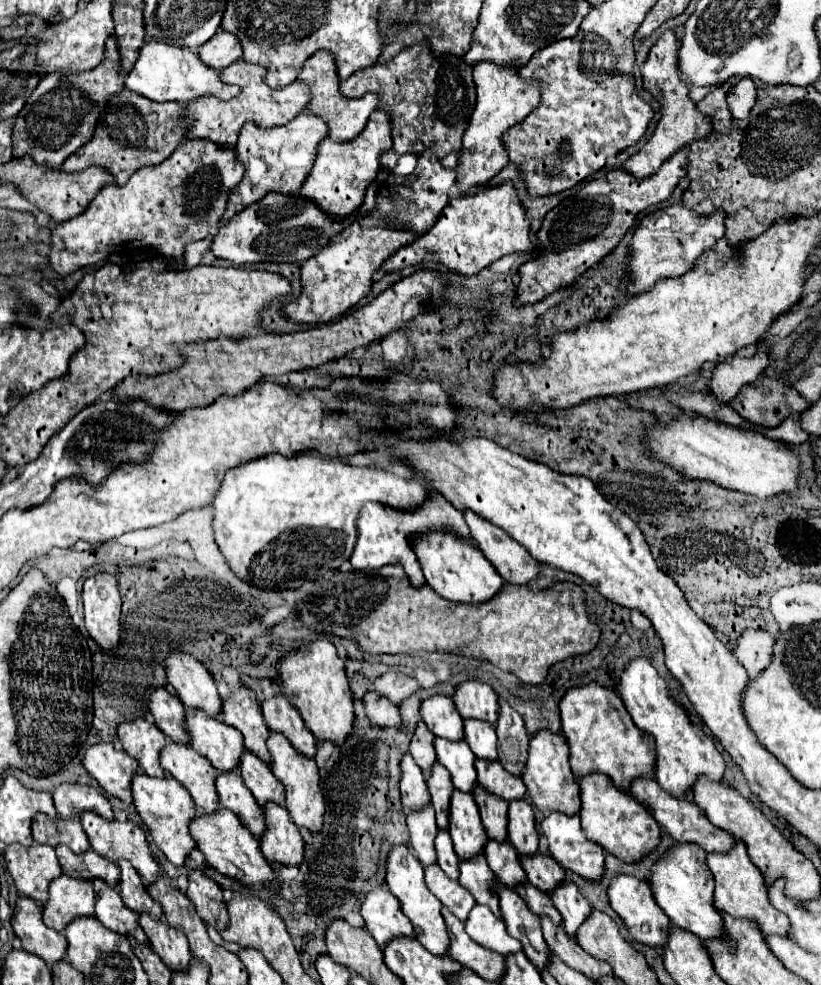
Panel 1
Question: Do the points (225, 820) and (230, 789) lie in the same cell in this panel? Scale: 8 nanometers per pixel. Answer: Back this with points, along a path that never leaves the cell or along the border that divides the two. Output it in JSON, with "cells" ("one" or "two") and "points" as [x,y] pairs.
{"cells":"two","points":[[220,806],[234,812],[240,819],[242,826],[245,826],[247,831],[250,831],[256,838],[260,839]]}

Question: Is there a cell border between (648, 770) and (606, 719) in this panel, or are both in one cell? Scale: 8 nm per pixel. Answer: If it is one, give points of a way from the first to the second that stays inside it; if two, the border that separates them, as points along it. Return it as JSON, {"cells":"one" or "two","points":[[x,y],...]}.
{"cells":"one","points":[[625,755]]}

